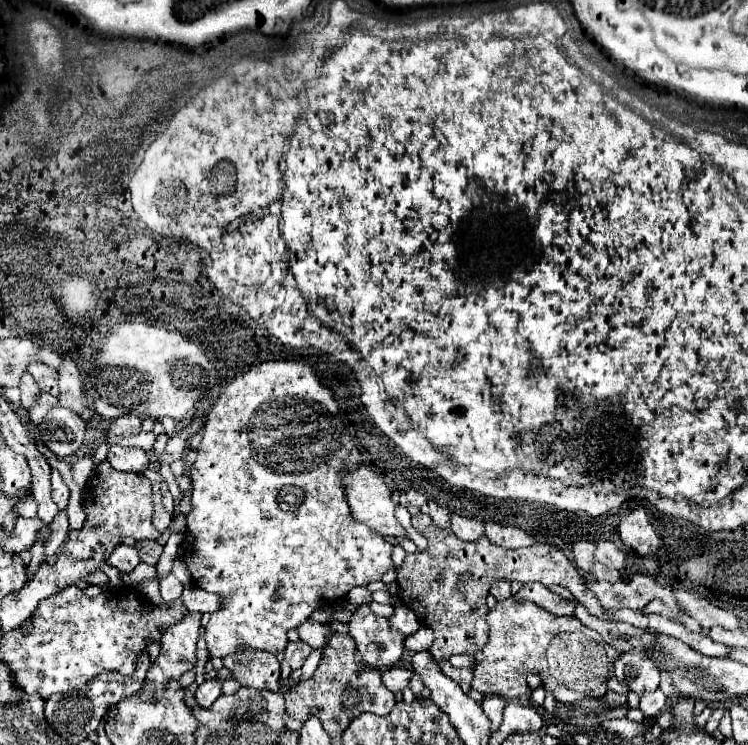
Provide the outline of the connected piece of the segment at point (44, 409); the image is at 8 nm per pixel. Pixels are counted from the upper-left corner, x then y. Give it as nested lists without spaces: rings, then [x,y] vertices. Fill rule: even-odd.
[[[39,391],[33,407],[29,409],[29,419],[31,419],[33,423],[41,423],[43,417],[45,417],[53,407],[57,407],[57,405],[59,405],[59,399],[57,399],[57,397],[53,397],[53,395],[45,393],[45,391]]]

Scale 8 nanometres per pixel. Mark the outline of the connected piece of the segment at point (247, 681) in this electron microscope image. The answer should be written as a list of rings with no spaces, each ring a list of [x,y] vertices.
[[[243,649],[243,653],[223,657],[223,665],[243,687],[269,691],[279,689],[279,661],[271,653]]]

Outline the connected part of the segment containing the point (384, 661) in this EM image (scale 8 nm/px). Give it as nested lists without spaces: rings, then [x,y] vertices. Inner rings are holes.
[[[361,605],[349,619],[349,635],[357,643],[359,657],[373,669],[387,669],[403,655],[405,635],[391,631],[385,617],[371,613],[369,605]]]

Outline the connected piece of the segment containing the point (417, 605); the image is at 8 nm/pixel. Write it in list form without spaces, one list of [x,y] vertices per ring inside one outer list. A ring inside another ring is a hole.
[[[419,513],[413,517],[413,527],[427,539],[427,549],[425,551],[417,551],[413,553],[413,565],[411,569],[397,569],[397,585],[399,585],[399,597],[403,601],[405,607],[413,609],[415,615],[419,617],[419,621],[423,625],[427,625],[433,635],[435,641],[431,643],[429,651],[435,657],[435,661],[443,661],[449,659],[451,655],[475,655],[477,649],[481,649],[487,643],[487,603],[485,597],[489,593],[489,587],[493,581],[499,579],[509,579],[509,581],[519,581],[519,583],[541,583],[545,587],[549,585],[563,585],[567,587],[573,597],[587,607],[587,611],[599,619],[605,621],[625,621],[629,625],[635,627],[643,627],[643,629],[653,629],[657,633],[665,633],[669,637],[677,637],[683,643],[687,643],[691,649],[709,655],[709,657],[729,657],[731,647],[723,645],[723,643],[715,643],[707,633],[693,633],[687,631],[681,623],[675,623],[663,615],[655,615],[655,613],[643,613],[643,611],[633,611],[633,609],[619,609],[613,615],[605,613],[605,609],[601,607],[599,599],[587,589],[583,575],[577,571],[577,567],[567,559],[567,555],[555,546],[548,543],[535,543],[531,547],[523,547],[523,549],[503,549],[499,545],[493,545],[487,537],[469,543],[469,541],[461,541],[451,529],[439,529],[433,525],[431,517]],[[551,559],[559,559],[559,563],[551,561]],[[463,575],[469,575],[469,579],[465,581],[463,591],[455,591],[457,583]],[[469,633],[475,633],[473,639],[469,639]]]

